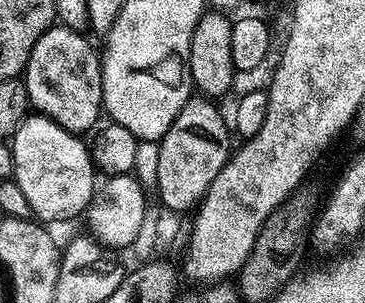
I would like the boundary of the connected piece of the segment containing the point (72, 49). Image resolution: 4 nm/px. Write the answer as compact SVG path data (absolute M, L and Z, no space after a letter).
M54 24L42 35L39 43L35 43L23 74L30 106L68 133L78 135L85 135L89 128L92 130L103 117L101 58L85 35L76 29L68 29L66 25Z

